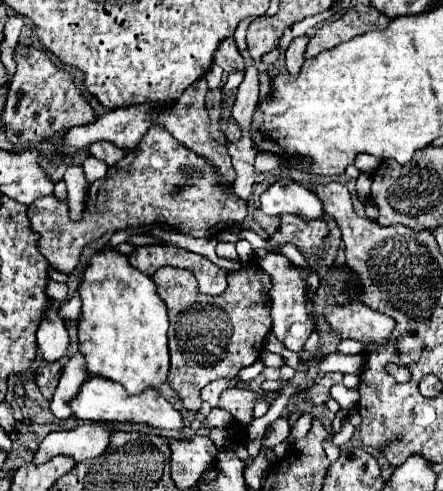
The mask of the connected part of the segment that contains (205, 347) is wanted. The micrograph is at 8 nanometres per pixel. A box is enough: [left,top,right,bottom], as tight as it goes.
[153,241,271,411]

